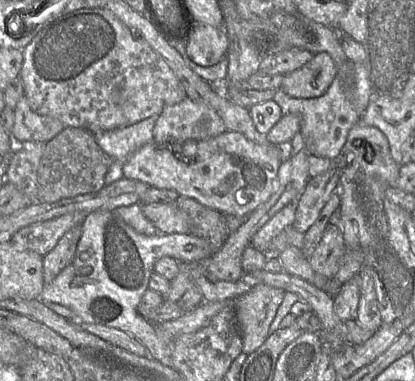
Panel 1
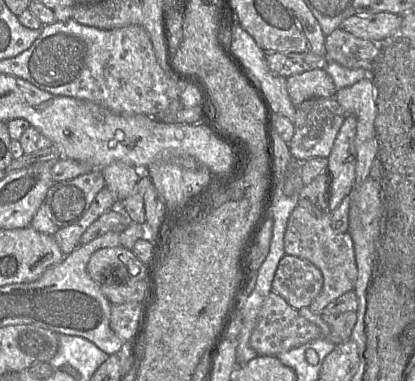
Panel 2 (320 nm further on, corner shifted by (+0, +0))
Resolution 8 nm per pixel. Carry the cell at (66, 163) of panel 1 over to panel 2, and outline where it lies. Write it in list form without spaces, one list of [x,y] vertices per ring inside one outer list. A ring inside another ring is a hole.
[[[101,169],[71,180],[53,182],[44,200],[44,211],[59,228],[77,223],[96,195],[106,187]]]

